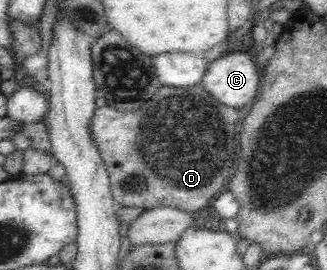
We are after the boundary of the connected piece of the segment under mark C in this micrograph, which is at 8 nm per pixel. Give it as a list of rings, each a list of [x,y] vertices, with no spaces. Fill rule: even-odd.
[[[234,52],[212,60],[200,86],[228,107],[242,107],[254,100],[260,84],[260,63],[246,53]]]

